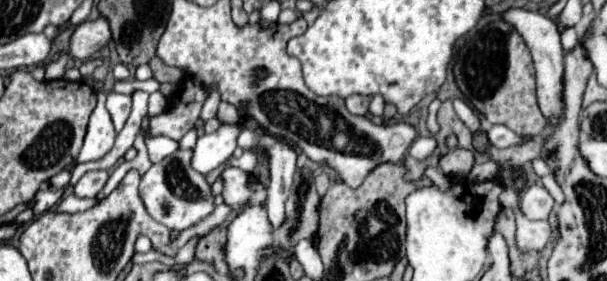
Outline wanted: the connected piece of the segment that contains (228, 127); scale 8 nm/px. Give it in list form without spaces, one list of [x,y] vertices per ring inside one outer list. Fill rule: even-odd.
[[[222,123],[214,133],[198,137],[198,143],[194,147],[192,167],[198,173],[208,175],[210,171],[226,163],[232,157],[234,149],[238,147],[236,139],[240,135],[240,127],[242,125],[238,123]]]

